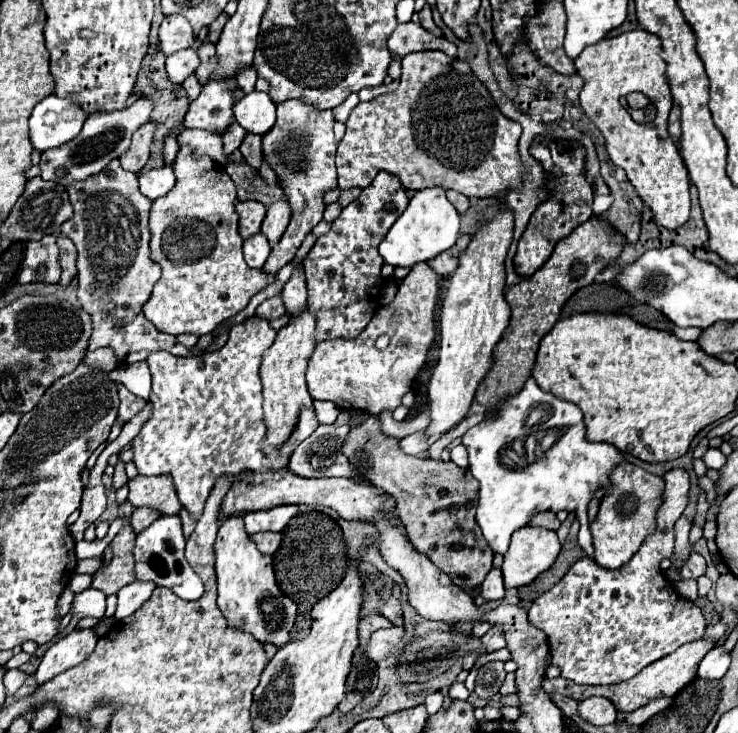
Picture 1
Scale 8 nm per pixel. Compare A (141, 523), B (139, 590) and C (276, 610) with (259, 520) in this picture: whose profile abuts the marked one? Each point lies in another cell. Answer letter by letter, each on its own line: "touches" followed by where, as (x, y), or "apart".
A: apart
B: apart
C: touches (244, 526)

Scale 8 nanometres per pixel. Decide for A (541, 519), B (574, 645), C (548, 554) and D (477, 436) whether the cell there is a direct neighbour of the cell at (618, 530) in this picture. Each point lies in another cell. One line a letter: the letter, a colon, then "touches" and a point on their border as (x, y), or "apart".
A: apart
B: touches (644, 540)
C: apart
D: touches (610, 478)

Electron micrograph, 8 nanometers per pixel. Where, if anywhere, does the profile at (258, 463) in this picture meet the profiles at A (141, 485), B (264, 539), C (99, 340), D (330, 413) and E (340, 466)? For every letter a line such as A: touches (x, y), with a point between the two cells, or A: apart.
A: touches (172, 483)
B: apart
C: touches (172, 353)
D: touches (316, 415)
E: touches (299, 443)

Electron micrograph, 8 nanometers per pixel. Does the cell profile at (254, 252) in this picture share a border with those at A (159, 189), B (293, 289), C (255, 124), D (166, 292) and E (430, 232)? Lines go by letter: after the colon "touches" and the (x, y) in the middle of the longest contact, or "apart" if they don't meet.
A: apart
B: apart
C: apart
D: touches (244, 258)
E: apart

